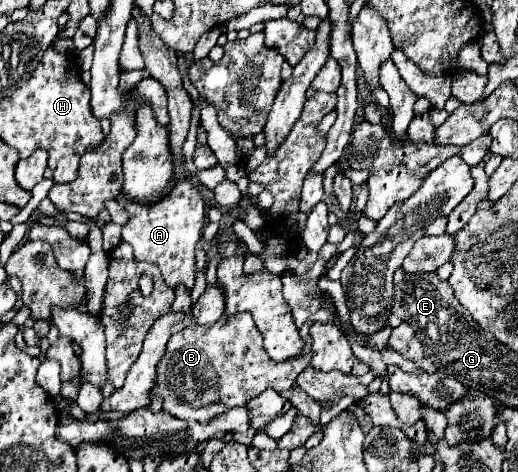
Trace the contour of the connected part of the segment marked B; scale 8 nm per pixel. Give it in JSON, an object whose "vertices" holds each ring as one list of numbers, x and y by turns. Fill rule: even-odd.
{"vertices":[[331,297,330,305,320,308,300,328,299,334,307,346,307,352,297,358,273,362,263,350,263,336,257,330,249,312,237,312,233,316,221,316,211,326,187,326,185,330,169,338,165,358,157,364,157,382,151,390,151,398,161,396,163,410,181,420,211,422,215,416,231,410,233,406,245,406,249,398,257,398,263,390,273,388,277,392,289,390,297,376,305,370,312,358,311,324,316,321,333,322,336,309]]}

